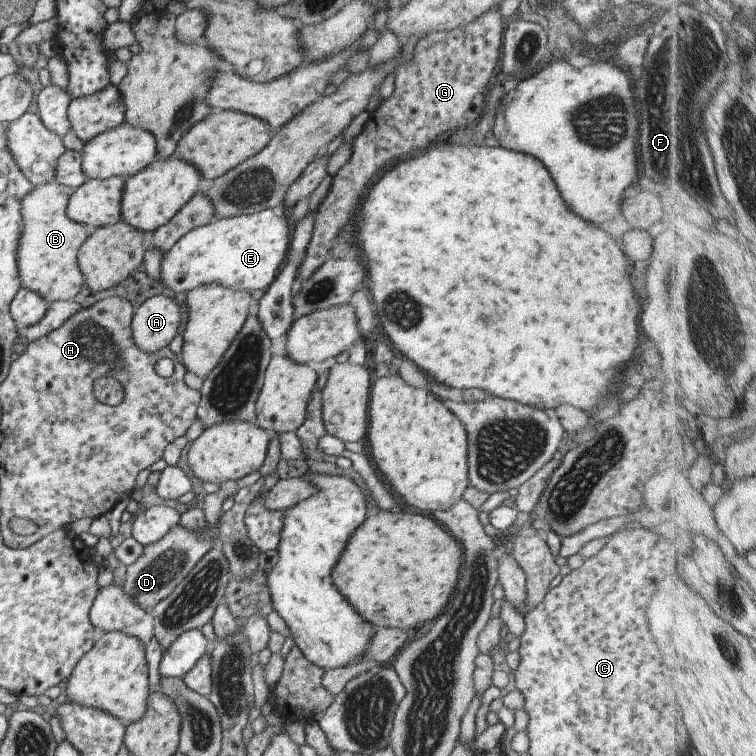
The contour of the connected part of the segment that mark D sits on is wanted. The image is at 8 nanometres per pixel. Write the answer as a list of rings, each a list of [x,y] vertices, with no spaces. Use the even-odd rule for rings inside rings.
[[[224,482],[214,494],[206,494],[202,507],[206,518],[204,530],[190,532],[190,530],[182,528],[181,524],[174,526],[174,528],[170,528],[168,534],[164,534],[164,538],[145,546],[142,556],[134,564],[127,566],[126,579],[122,584],[122,590],[126,592],[126,596],[130,596],[130,600],[134,600],[138,604],[138,608],[142,608],[142,610],[153,609],[163,598],[170,596],[178,583],[182,582],[190,574],[190,570],[198,564],[198,560],[208,550],[218,546],[217,527],[218,518],[222,516],[223,512],[222,504],[228,496],[234,496],[236,492],[236,482]]]

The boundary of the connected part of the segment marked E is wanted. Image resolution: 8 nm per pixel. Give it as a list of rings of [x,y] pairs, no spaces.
[[[283,204],[256,214],[215,218],[184,234],[163,254],[159,283],[168,295],[189,293],[193,288],[204,285],[249,293],[266,291],[276,280],[286,258],[292,227]]]

